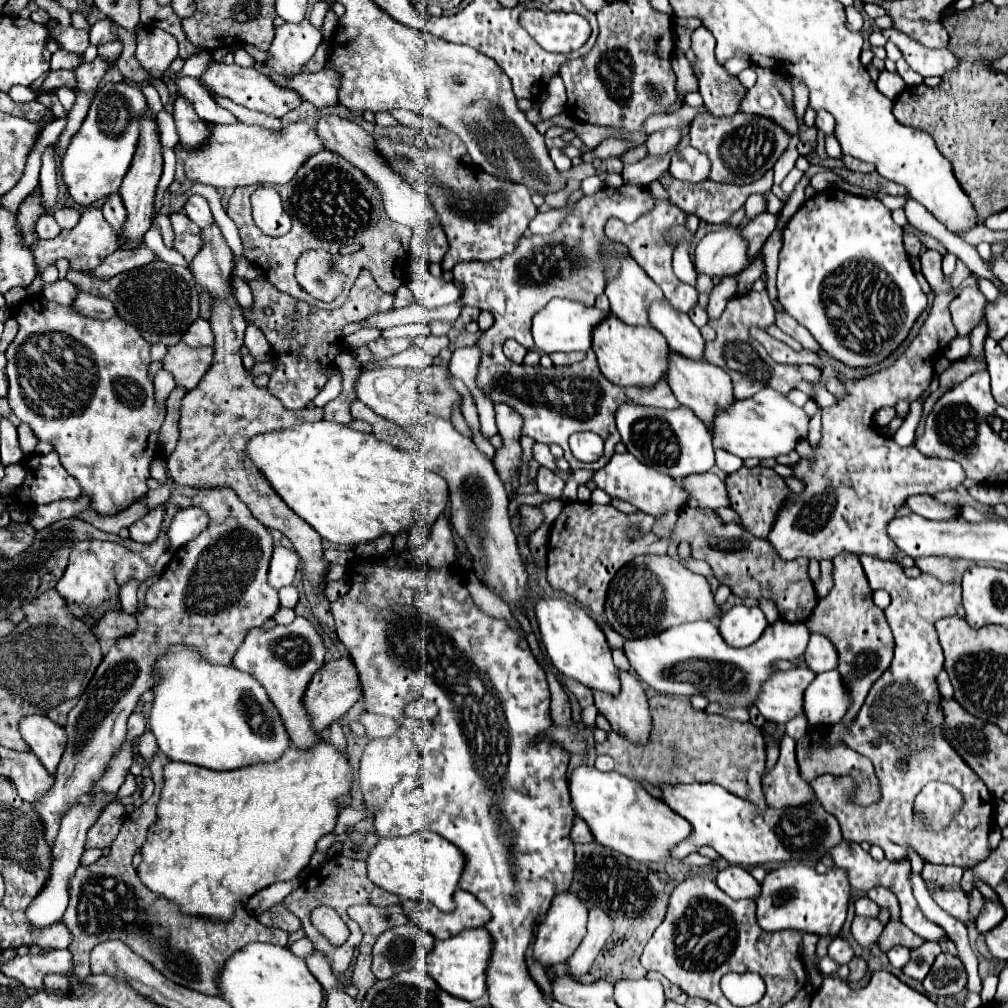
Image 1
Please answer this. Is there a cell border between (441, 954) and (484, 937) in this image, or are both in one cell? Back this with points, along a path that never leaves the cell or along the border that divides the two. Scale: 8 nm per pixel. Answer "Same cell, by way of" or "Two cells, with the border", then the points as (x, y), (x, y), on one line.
Same cell, by way of (444, 950), (471, 945)

